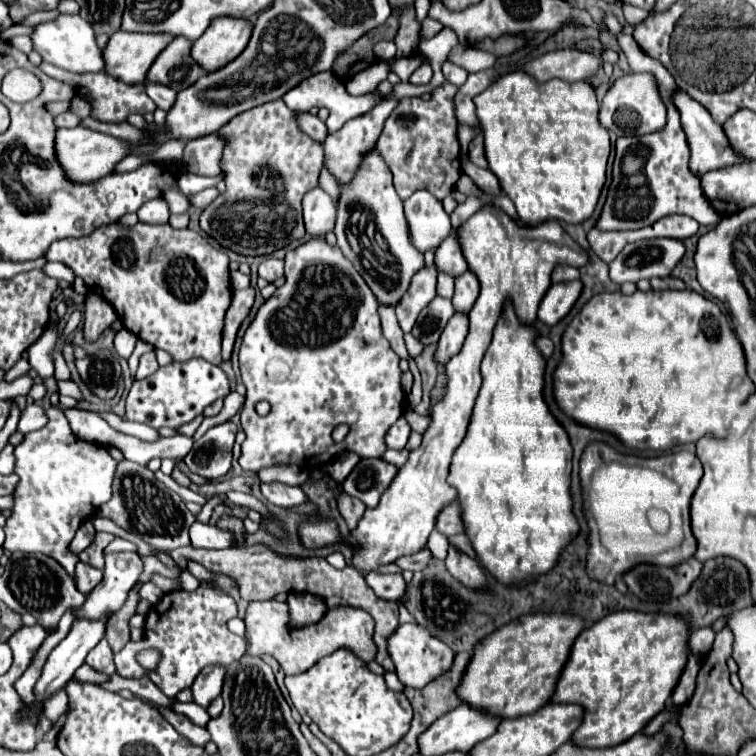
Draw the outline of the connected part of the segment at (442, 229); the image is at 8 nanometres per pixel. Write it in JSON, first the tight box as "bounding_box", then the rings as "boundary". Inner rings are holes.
{"bounding_box":[404,190,452,250],"boundary":[[[418,190],[404,200],[404,214],[418,250],[436,248],[452,232],[450,216],[444,212],[442,202],[426,190]]]}

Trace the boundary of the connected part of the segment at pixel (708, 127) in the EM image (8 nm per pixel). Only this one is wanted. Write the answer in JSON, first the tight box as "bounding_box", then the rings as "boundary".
{"bounding_box":[672,90,744,178],"boundary":[[[674,90],[672,94],[672,102],[674,106],[678,108],[680,112],[680,124],[682,124],[682,130],[688,138],[688,146],[690,146],[690,170],[692,174],[696,174],[696,178],[702,178],[706,172],[710,170],[718,170],[718,168],[724,168],[724,166],[732,166],[732,164],[738,164],[738,162],[744,162],[742,158],[738,158],[728,146],[728,138],[724,138],[724,130],[722,126],[718,126],[712,118],[710,118],[710,112],[706,112],[700,102],[696,102],[694,98],[690,98],[684,90]]]}

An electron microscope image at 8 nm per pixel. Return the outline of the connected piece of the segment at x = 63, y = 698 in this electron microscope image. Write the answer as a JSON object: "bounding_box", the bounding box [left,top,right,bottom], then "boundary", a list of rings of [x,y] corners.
{"bounding_box":[44,692,68,722],"boundary":[[[60,692],[60,696],[50,696],[50,698],[46,700],[46,710],[44,710],[44,714],[46,714],[48,718],[52,718],[52,722],[56,722],[58,716],[64,712],[64,702],[66,702],[66,706],[68,706],[68,694],[66,694],[66,692]]]}

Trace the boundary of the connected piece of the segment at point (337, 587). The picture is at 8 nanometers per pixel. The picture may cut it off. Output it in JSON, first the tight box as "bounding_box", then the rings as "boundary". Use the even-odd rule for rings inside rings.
{"bounding_box":[168,546,398,670],"boundary":[[[182,546],[178,550],[170,550],[168,556],[178,564],[178,568],[186,568],[188,558],[204,564],[208,570],[216,574],[228,574],[240,584],[242,598],[252,602],[252,600],[272,600],[276,594],[284,592],[310,592],[310,594],[320,594],[328,608],[348,604],[356,608],[364,608],[372,614],[376,622],[376,632],[374,632],[374,642],[378,646],[376,662],[384,666],[386,670],[394,670],[394,664],[388,656],[388,646],[386,640],[392,636],[392,632],[398,628],[398,604],[392,600],[382,600],[374,594],[374,590],[366,584],[364,576],[356,568],[344,568],[336,570],[332,568],[326,560],[322,558],[282,558],[276,556],[272,550],[264,546],[250,546],[250,548],[228,548],[228,550],[204,550],[204,548],[192,548],[192,546]]]}

